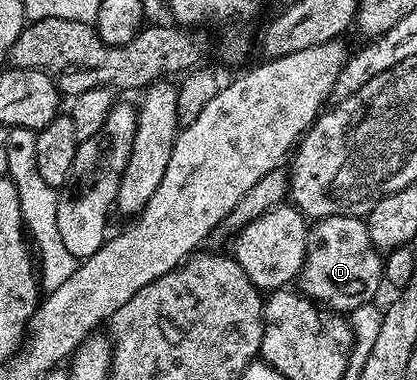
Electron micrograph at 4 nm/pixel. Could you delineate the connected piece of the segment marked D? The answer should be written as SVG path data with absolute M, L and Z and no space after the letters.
M329 215L328 217L324 217L323 219L319 219L309 224L306 233L306 256L304 257L304 265L300 269L300 273L296 280L296 287L307 299L313 299L315 303L321 305L323 308L329 309L331 312L349 313L355 311L360 305L371 302L371 300L375 298L373 295L377 293L378 286L383 286L384 283L384 276L382 274L383 262L383 256L372 245L372 237L368 237L365 218L356 215Z

